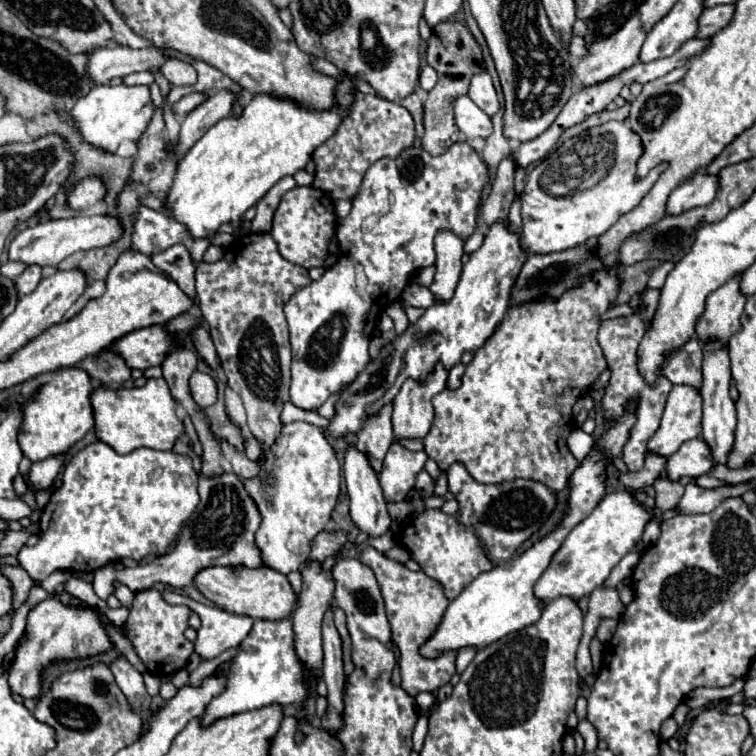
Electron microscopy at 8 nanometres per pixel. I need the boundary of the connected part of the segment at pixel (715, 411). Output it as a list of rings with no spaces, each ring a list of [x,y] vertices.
[[[720,349],[720,353],[704,353],[704,389],[700,389],[700,395],[704,399],[704,417],[702,417],[702,439],[710,447],[712,463],[714,465],[726,465],[728,453],[734,445],[734,431],[736,431],[736,407],[734,401],[728,395],[730,389],[730,357],[728,349]]]

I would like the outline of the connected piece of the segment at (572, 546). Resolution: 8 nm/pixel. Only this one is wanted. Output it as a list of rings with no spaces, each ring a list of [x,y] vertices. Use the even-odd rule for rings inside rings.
[[[630,491],[606,495],[596,505],[596,509],[568,533],[562,547],[554,553],[548,569],[536,581],[534,597],[540,603],[548,603],[556,597],[572,597],[576,601],[588,597],[606,581],[620,559],[642,539],[642,531],[648,521],[648,511],[638,505],[636,497]]]

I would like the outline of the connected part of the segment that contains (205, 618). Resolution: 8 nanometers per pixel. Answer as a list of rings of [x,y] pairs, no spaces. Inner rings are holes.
[[[162,591],[166,601],[180,601],[188,605],[194,613],[200,615],[202,627],[198,631],[194,649],[202,659],[212,659],[220,655],[222,651],[240,645],[240,641],[250,633],[254,619],[246,615],[236,615],[226,609],[220,609],[216,605],[202,605],[192,601],[186,595],[172,593],[172,591]]]

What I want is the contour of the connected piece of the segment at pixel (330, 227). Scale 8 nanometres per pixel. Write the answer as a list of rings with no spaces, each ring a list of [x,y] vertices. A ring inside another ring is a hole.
[[[294,187],[288,193],[284,193],[280,207],[274,215],[274,225],[270,235],[278,243],[280,255],[304,269],[322,267],[324,259],[328,255],[330,239],[334,237],[336,227],[336,213],[334,213],[334,201],[320,189],[314,187]]]

